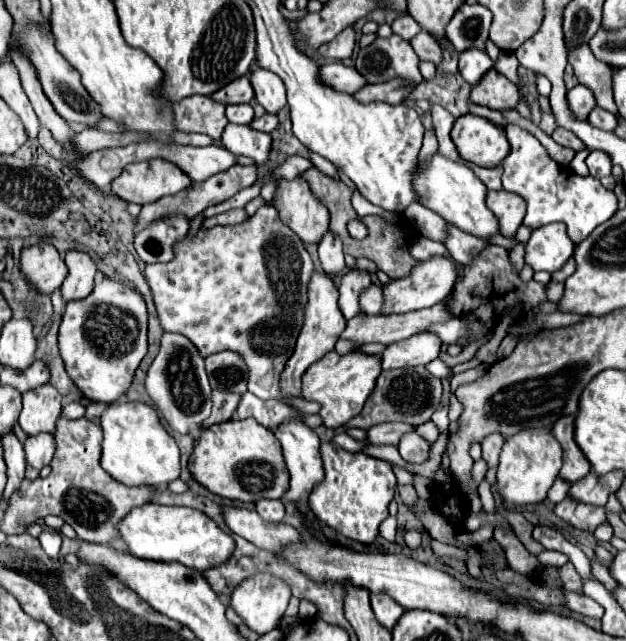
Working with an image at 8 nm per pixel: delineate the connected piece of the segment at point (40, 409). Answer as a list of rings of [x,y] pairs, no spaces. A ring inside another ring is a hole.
[[[46,384],[44,388],[36,388],[32,392],[24,392],[20,428],[28,436],[36,436],[42,432],[54,434],[60,412],[62,412],[62,396],[50,384]]]

